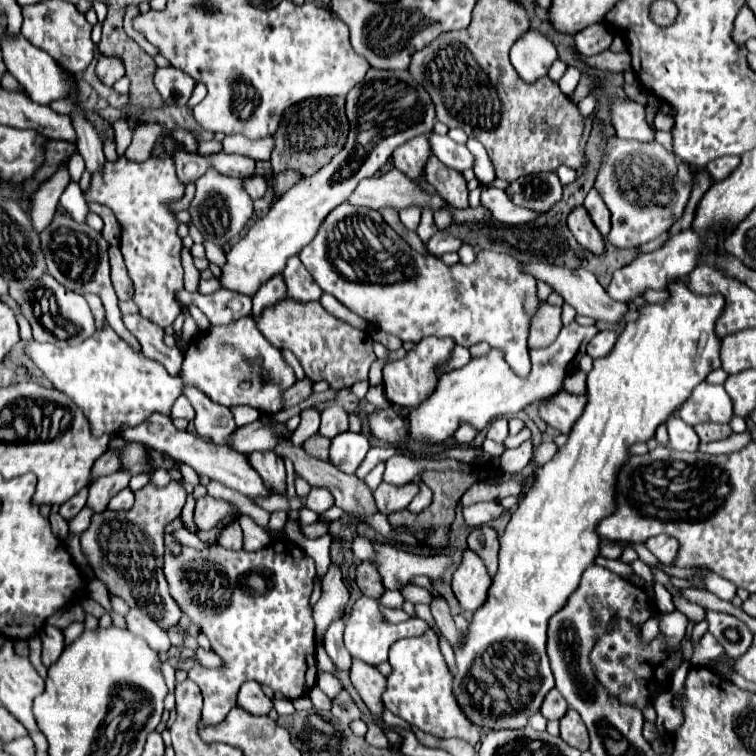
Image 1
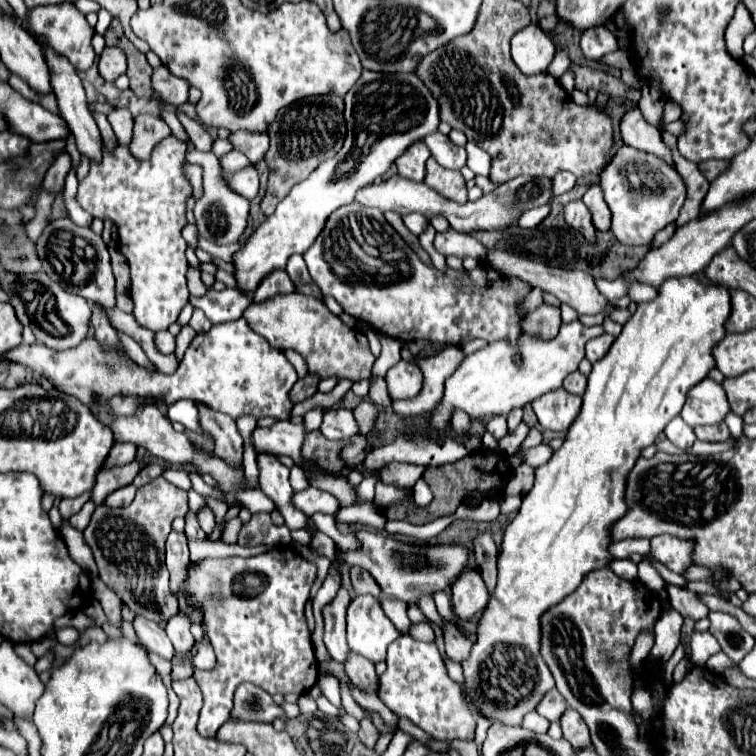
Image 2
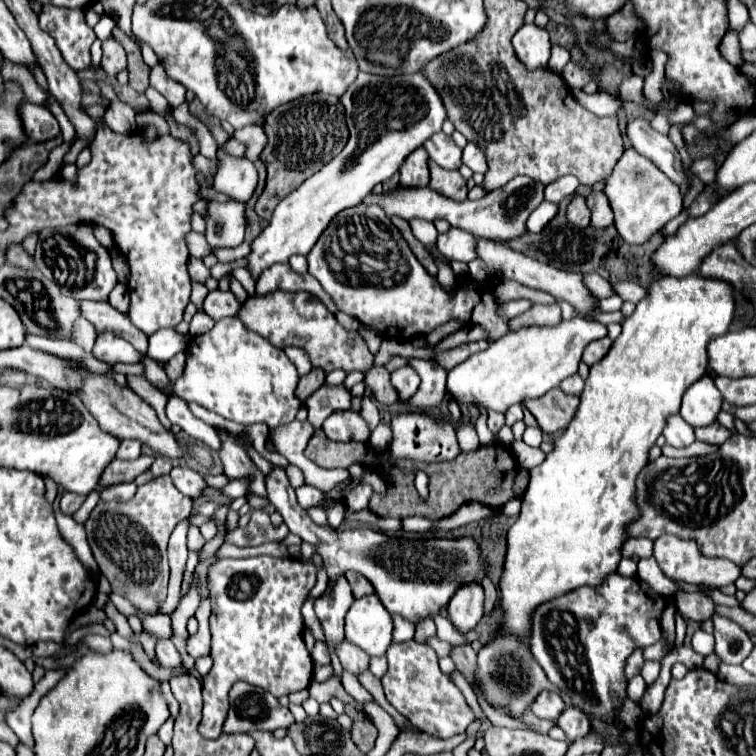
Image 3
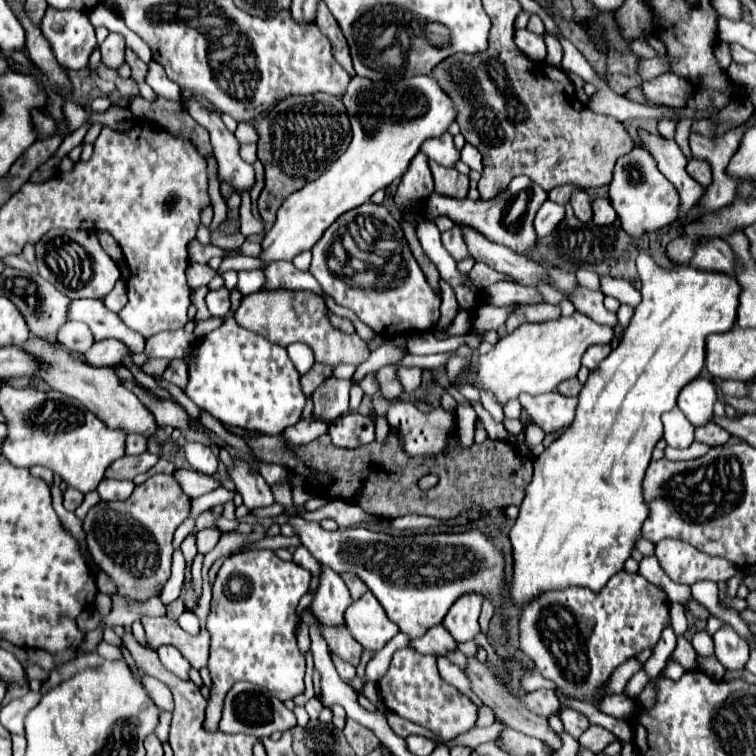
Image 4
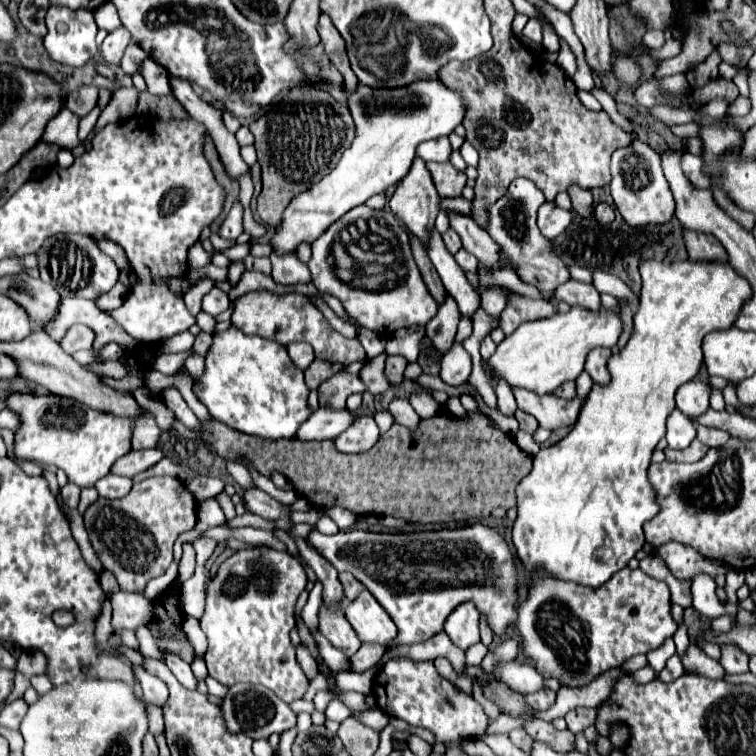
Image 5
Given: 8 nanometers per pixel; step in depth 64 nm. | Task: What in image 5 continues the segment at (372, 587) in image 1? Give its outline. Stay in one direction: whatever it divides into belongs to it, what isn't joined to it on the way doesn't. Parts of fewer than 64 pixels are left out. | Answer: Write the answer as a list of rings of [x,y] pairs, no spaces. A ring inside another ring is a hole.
[[[342,572],[340,574],[340,582],[344,586],[344,592],[346,592],[346,602],[352,602],[354,598],[358,598],[358,594],[364,590],[364,584],[360,584],[352,574],[348,572]]]

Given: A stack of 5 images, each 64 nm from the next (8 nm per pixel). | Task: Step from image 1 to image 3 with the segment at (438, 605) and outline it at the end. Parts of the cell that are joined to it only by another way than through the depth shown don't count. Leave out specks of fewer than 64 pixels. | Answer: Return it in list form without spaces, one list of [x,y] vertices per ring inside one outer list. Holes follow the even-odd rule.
[[[470,644],[452,646],[450,658],[452,658],[452,662],[456,664],[456,668],[466,676],[466,680],[470,682],[470,678],[472,678],[472,668],[476,668],[476,652],[472,650],[472,646],[470,646]]]

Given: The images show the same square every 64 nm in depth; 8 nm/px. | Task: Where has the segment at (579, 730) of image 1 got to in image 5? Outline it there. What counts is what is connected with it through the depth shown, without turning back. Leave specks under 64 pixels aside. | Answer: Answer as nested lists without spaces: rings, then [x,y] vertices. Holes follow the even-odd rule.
[[[574,708],[564,716],[564,720],[568,724],[568,730],[572,734],[578,734],[588,726],[592,726],[596,722],[596,716],[598,716],[598,708]]]

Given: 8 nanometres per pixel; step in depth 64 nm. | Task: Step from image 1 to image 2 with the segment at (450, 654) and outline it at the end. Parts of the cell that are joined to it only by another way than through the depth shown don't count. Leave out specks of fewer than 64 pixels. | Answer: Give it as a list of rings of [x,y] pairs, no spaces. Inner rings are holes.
[[[445,656],[444,663],[446,669],[448,670],[449,676],[462,686],[462,684],[464,684],[464,677],[461,665],[451,660],[448,656]]]

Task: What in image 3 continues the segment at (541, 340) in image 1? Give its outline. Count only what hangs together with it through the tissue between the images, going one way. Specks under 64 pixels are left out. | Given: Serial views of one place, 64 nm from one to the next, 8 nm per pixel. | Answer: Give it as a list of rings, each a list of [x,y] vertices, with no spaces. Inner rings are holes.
[[[536,304],[528,312],[524,312],[520,318],[512,318],[510,328],[520,330],[520,328],[528,328],[528,326],[558,326],[560,320],[562,318],[560,318],[558,304],[552,304],[552,306]]]

